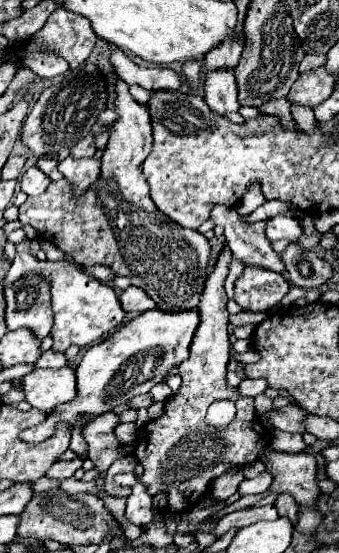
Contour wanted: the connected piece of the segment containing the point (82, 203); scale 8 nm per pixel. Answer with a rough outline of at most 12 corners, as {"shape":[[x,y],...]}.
{"shape":[[117,80],[101,176],[19,222],[163,312],[195,310],[211,246],[149,198],[149,110]]}

